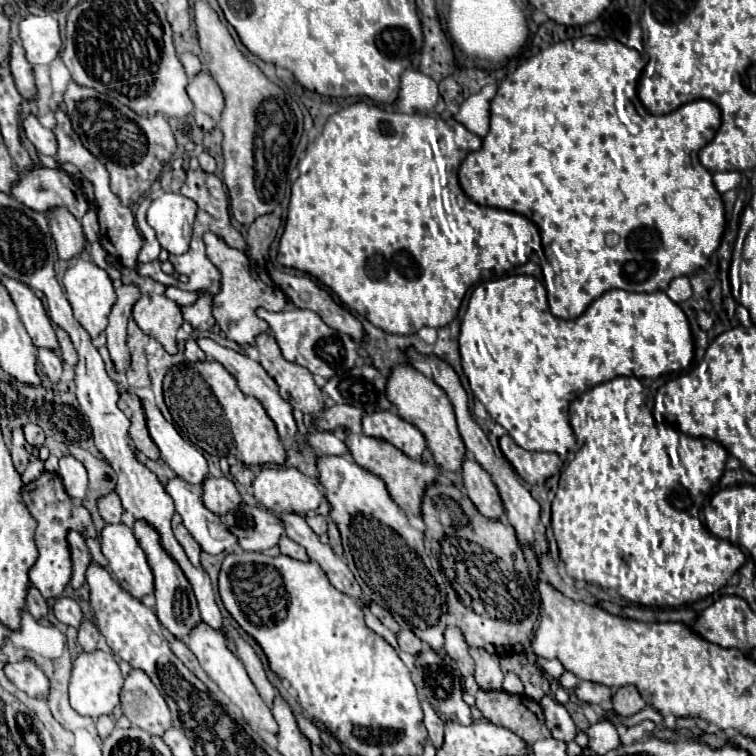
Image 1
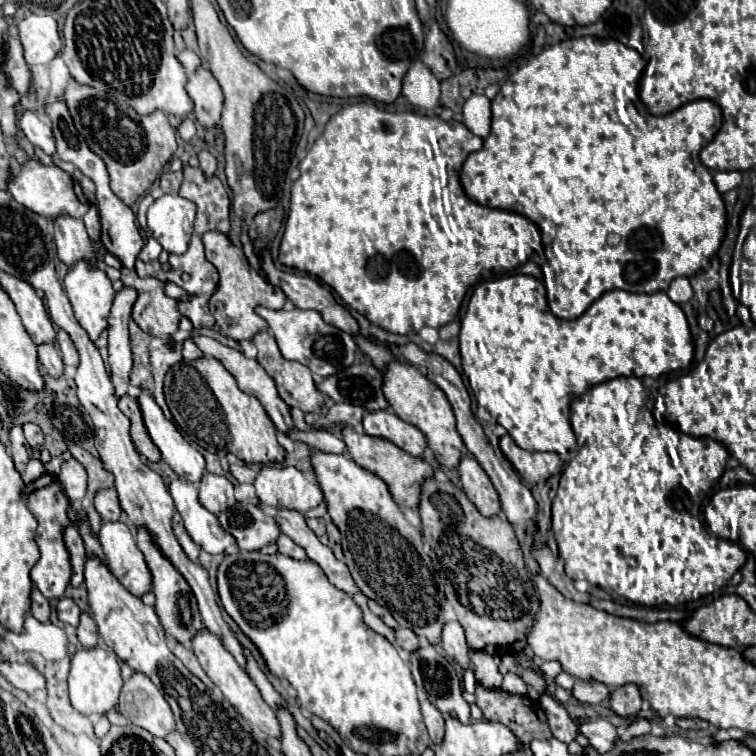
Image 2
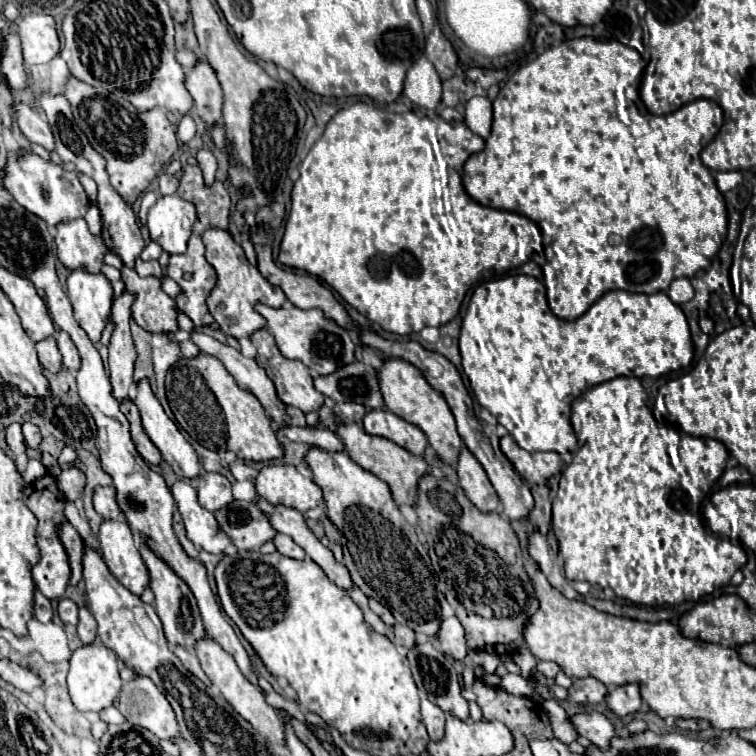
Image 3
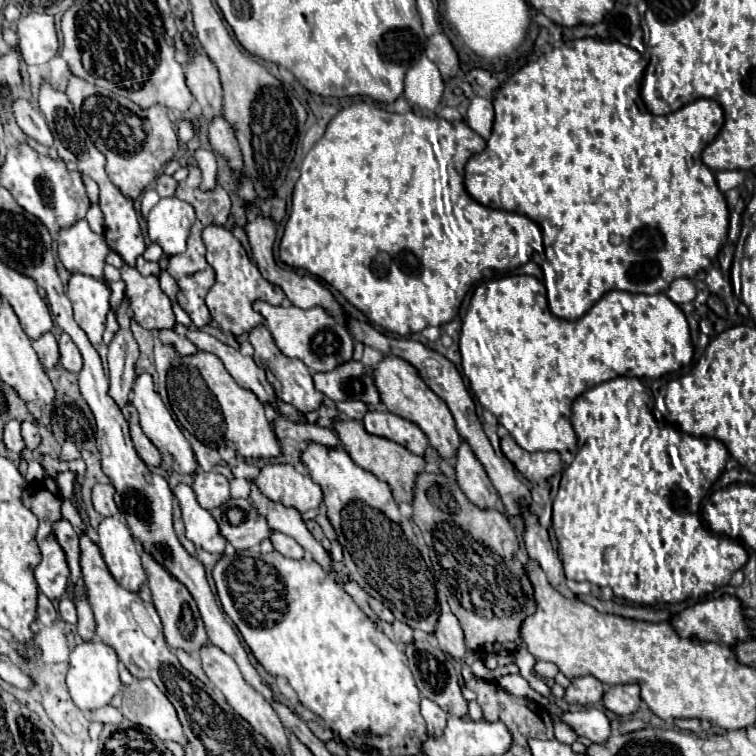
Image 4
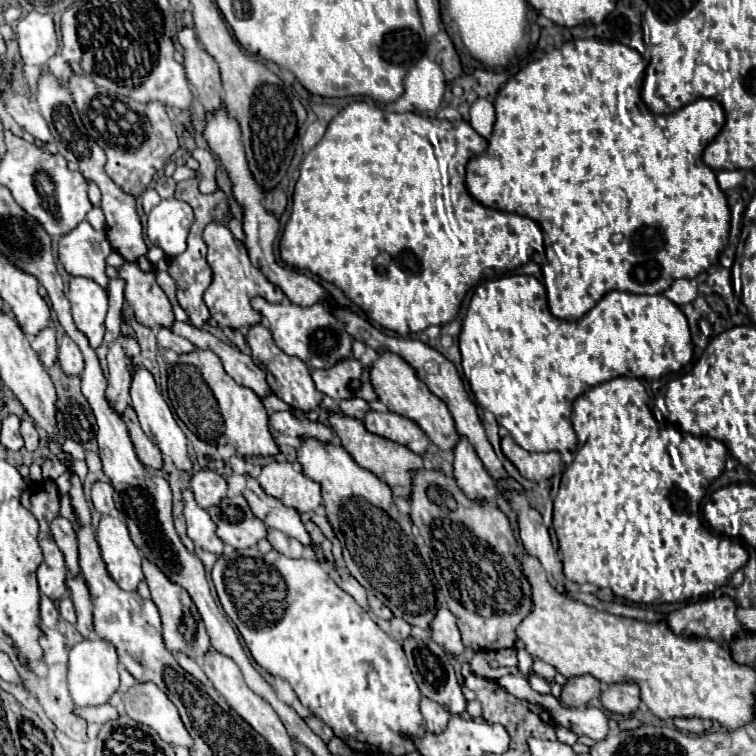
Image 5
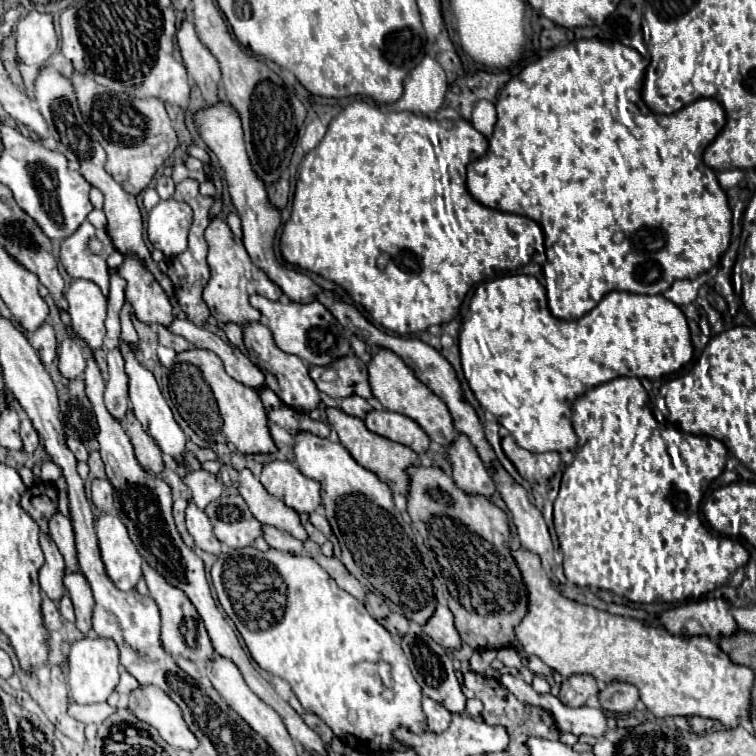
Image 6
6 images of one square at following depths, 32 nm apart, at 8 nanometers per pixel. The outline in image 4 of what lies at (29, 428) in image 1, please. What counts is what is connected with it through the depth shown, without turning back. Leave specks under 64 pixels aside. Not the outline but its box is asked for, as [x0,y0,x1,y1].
[22,422,40,450]

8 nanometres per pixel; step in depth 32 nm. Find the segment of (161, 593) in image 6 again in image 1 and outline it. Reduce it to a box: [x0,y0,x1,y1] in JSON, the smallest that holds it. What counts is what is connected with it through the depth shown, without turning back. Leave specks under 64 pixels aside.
[134,520,202,640]

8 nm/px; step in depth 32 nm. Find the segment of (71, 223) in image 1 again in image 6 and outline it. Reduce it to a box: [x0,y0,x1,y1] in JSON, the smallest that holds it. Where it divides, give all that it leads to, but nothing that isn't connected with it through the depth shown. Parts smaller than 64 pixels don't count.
[60,222,114,296]

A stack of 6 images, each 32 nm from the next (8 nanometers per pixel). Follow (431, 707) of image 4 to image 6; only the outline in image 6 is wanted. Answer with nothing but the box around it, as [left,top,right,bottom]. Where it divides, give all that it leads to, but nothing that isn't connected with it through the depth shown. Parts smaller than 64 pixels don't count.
[422,698,452,734]

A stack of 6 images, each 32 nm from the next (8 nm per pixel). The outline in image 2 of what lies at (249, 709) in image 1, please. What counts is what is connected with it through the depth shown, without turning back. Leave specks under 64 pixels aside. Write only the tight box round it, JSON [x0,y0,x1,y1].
[192,628,280,738]

